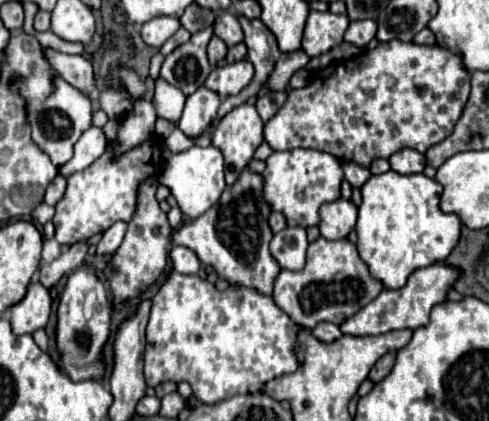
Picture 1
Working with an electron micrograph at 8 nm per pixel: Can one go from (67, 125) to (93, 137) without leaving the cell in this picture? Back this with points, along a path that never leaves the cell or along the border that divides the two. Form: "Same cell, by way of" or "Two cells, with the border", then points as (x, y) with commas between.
Two cells, with the border (58, 168), (72, 159), (75, 143), (92, 126)

